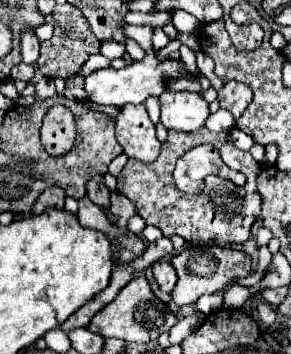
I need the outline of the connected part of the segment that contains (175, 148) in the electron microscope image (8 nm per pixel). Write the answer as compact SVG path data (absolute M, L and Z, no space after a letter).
M168 131L168 141L164 143L162 153L154 163L128 159L122 173L118 175L116 191L136 205L136 213L148 225L156 225L158 229L162 229L164 237L180 235L190 243L198 241L212 245L232 245L248 241L250 227L260 213L260 195L256 191L256 181L246 179L246 185L236 187L222 179L210 179L210 183L206 183L204 195L182 193L172 179L172 171L178 157L192 147L194 147L194 133Z

